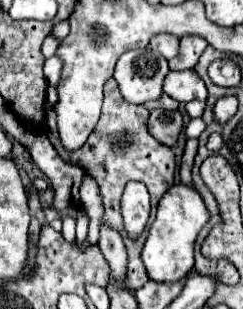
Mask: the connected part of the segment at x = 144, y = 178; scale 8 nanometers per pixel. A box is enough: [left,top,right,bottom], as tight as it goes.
[47,78,174,290]

